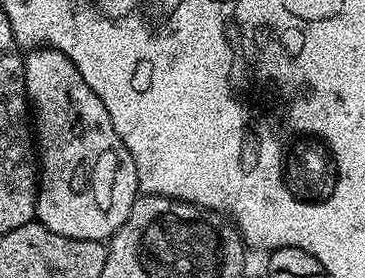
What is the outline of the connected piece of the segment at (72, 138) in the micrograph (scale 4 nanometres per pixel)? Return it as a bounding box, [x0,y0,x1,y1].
[22,46,140,242]

